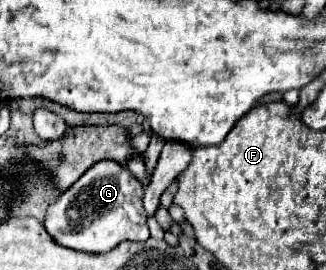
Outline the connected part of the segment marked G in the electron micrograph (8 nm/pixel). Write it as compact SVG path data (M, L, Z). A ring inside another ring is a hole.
M99 161L47 207L43 227L55 243L89 253L107 253L121 241L145 241L149 227L143 209L143 185L125 165Z

